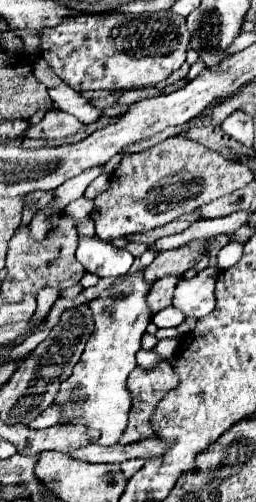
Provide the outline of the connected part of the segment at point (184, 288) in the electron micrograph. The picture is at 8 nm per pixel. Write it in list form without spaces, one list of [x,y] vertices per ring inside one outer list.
[[[208,266],[194,278],[182,278],[174,290],[172,306],[190,318],[204,318],[214,310],[214,280],[218,270]]]

